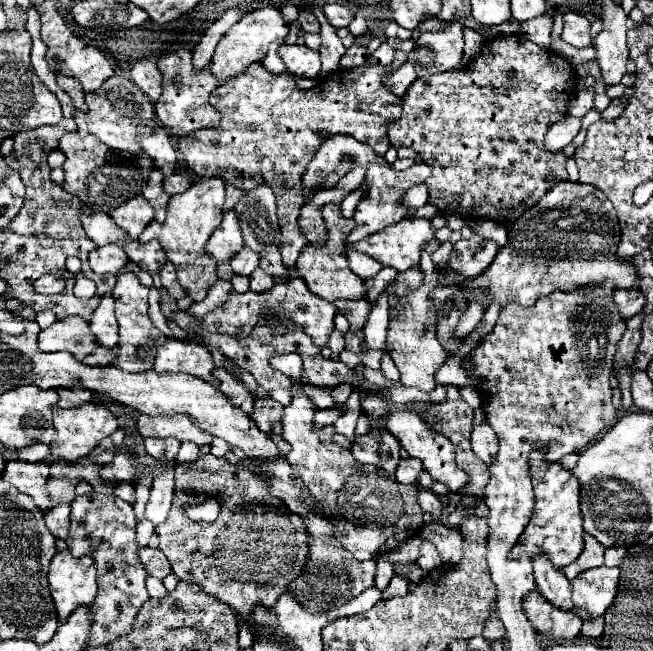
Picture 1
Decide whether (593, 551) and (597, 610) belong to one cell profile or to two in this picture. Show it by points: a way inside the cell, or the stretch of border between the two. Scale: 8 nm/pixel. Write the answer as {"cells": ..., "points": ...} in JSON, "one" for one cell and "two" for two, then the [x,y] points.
{"cells":"two","points":[[571,582],[580,573],[582,573],[582,571],[587,571],[588,569],[604,566]]}

